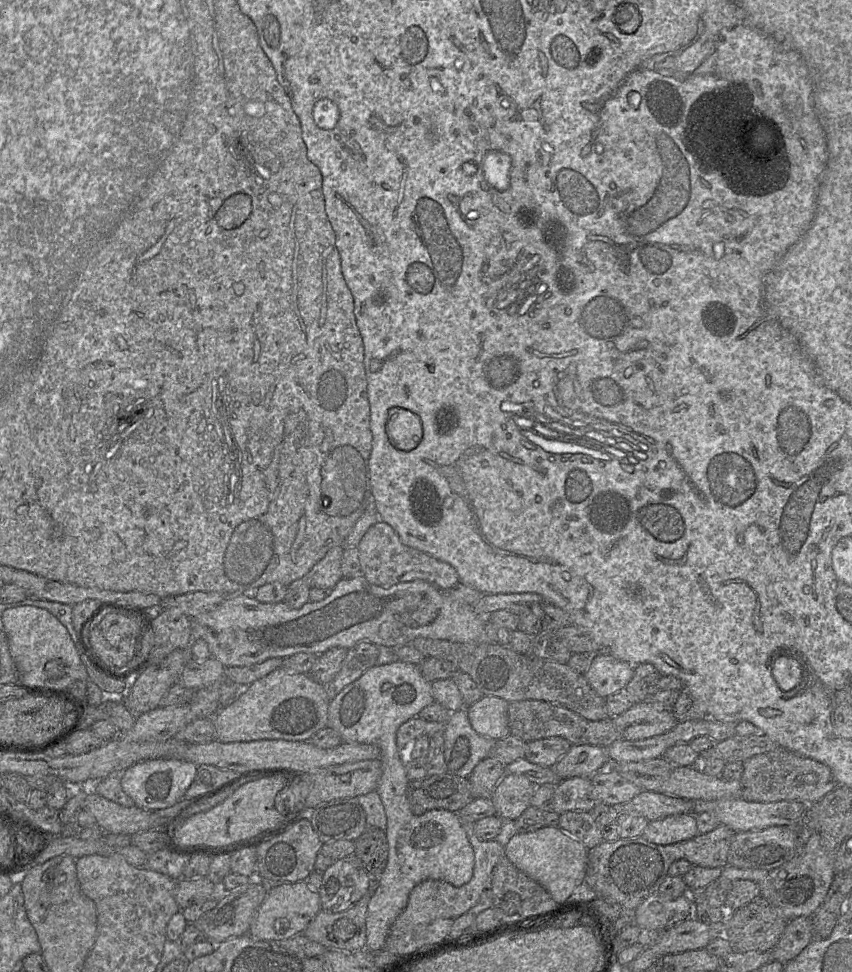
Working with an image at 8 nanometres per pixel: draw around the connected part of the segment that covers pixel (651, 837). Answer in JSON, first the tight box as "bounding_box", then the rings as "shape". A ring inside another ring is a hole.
{"bounding_box":[642,814,697,845],"shape":[[[677,814],[650,821],[642,837],[658,845],[669,845],[697,836],[695,814]]]}

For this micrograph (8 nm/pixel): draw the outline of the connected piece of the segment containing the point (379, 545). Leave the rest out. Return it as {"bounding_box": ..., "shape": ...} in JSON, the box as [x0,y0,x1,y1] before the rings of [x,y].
{"bounding_box":[357,521,460,590],"shape":[[[379,521],[372,525],[361,538],[357,548],[364,577],[374,585],[387,588],[401,582],[423,580],[440,590],[448,590],[460,581],[452,565],[406,546],[386,522]]]}

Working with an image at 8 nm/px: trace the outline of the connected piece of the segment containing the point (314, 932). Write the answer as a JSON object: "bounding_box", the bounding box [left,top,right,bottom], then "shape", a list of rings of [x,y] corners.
{"bounding_box":[301,888,371,951],"shape":[[[368,888],[365,895],[359,901],[345,911],[334,913],[326,912],[321,909],[301,934],[304,934],[310,940],[325,946],[327,949],[342,951],[359,951],[365,949],[366,912],[368,903],[371,899],[371,894],[368,893],[369,890],[370,888]]]}

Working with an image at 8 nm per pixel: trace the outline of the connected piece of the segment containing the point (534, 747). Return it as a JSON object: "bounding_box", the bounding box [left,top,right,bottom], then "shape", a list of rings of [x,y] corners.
{"bounding_box":[525,737,572,767],"shape":[[[551,737],[527,743],[525,758],[544,767],[553,766],[570,749],[572,744],[561,737]]]}

